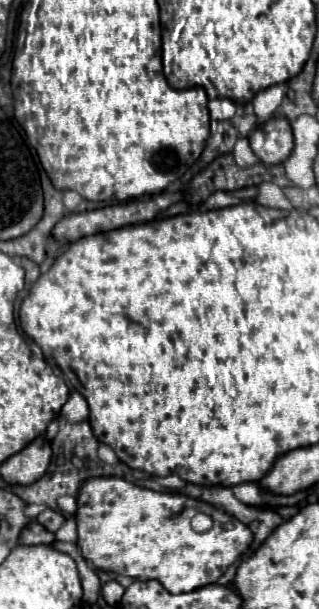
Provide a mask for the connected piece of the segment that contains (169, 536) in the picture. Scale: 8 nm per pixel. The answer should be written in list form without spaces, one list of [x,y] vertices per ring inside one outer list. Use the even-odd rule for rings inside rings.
[[[90,477],[82,483],[76,497],[78,509],[76,509],[76,527],[78,527],[78,545],[82,551],[82,557],[94,565],[96,569],[114,573],[114,575],[126,575],[140,581],[156,579],[160,581],[170,593],[188,593],[198,587],[216,583],[222,573],[238,561],[244,551],[250,545],[250,529],[242,525],[232,515],[218,511],[210,503],[196,501],[192,497],[186,497],[182,493],[170,493],[170,491],[152,491],[138,487],[122,477]],[[202,511],[212,517],[214,525],[210,531],[196,533],[190,527],[192,517]]]

